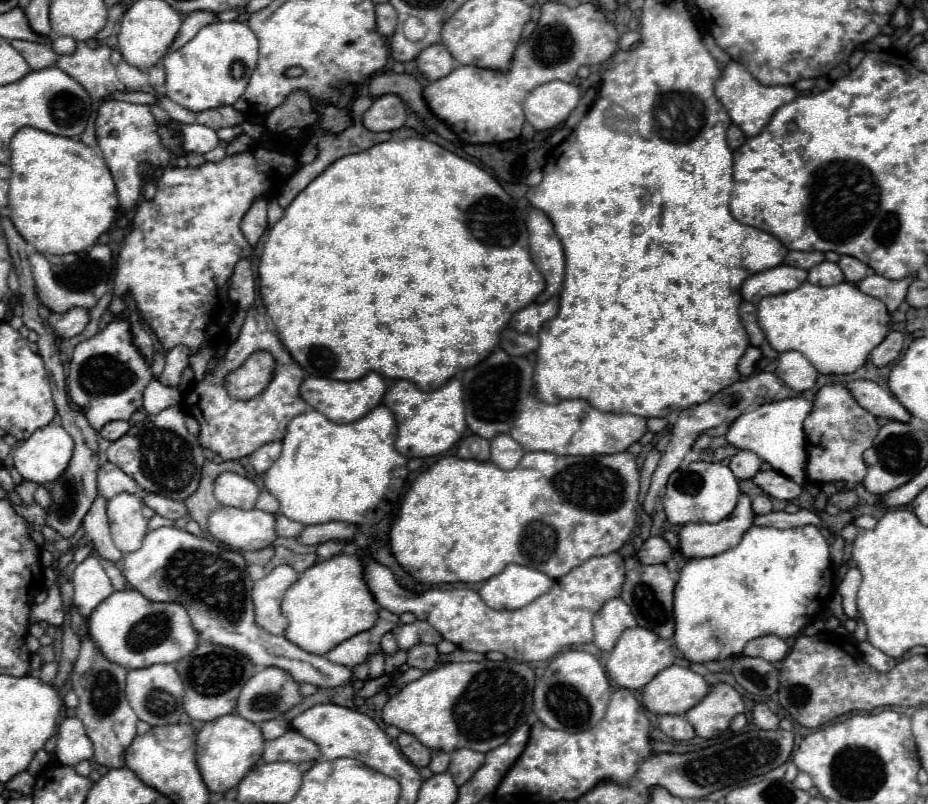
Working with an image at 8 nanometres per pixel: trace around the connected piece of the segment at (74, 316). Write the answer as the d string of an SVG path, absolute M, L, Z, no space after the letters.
M69 309L67 313L51 313L49 325L53 327L53 333L59 339L69 339L79 335L85 325L89 323L89 311L85 309Z

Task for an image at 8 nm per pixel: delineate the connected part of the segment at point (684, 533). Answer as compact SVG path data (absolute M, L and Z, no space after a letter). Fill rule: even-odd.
M739 497L733 513L719 523L689 523L679 531L679 551L685 559L703 559L719 555L735 547L745 531L753 525L755 513L751 511L751 499Z

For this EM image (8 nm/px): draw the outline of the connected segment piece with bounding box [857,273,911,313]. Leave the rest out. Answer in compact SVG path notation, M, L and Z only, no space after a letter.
M873 273L873 275L867 275L865 279L861 279L857 283L857 287L863 293L881 299L887 305L889 313L893 313L905 301L909 283L911 283L911 277L905 277L905 279L899 279L899 281L891 281L891 279L885 279L885 277Z

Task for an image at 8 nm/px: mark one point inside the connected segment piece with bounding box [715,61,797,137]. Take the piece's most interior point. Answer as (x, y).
(750, 105)

